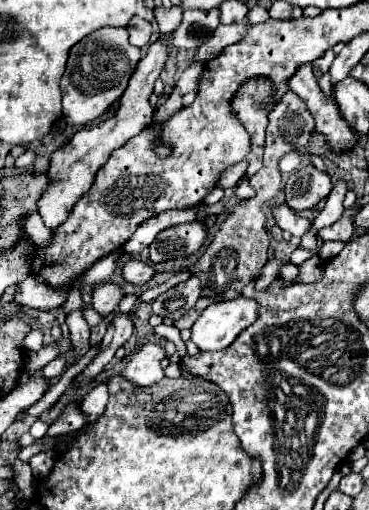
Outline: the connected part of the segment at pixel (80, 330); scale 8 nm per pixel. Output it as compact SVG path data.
M71 310L67 314L67 326L71 332L75 354L83 356L89 350L89 330L91 330L87 320L83 318L83 310Z

